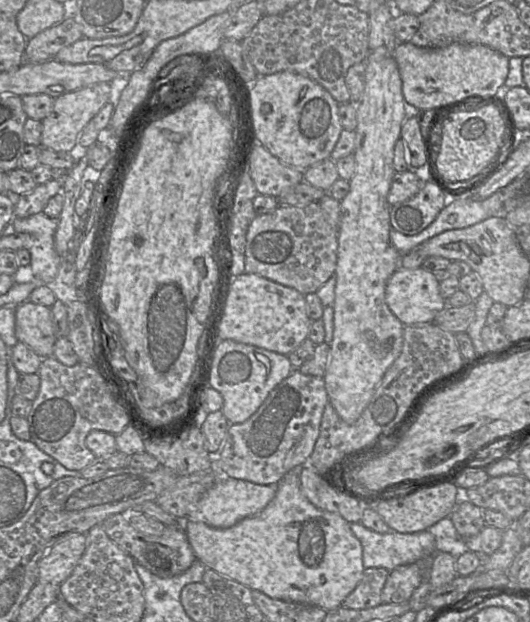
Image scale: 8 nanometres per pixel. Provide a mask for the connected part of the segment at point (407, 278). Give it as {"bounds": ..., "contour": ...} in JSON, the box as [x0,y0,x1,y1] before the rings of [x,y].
{"bounds":[385,266,447,325],"contour":[[[399,266],[387,281],[385,301],[393,314],[405,325],[432,323],[436,315],[447,306],[440,294],[436,275],[423,267],[407,269]]]}

